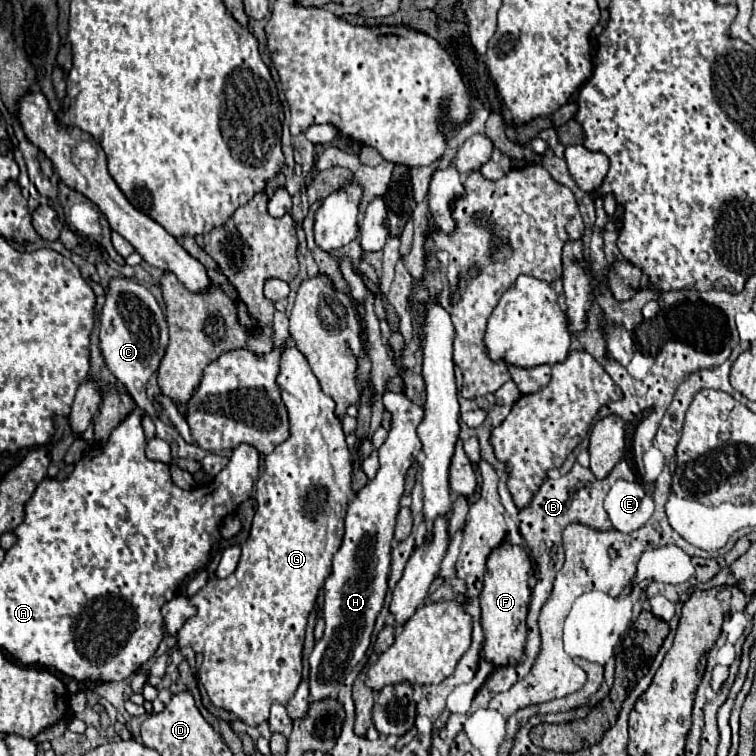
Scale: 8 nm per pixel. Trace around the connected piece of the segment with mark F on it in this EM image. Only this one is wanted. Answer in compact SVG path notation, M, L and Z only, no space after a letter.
M511 542L499 544L487 560L487 572L485 572L485 582L483 582L483 592L481 592L481 626L485 634L485 644L483 652L485 658L495 664L495 666L505 666L505 664L521 664L525 654L525 638L527 638L527 608L531 600L531 588L529 588L529 578L533 572L531 564L531 550L527 546L515 546Z

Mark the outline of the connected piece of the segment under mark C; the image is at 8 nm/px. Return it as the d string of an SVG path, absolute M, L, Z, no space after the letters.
M121 276L111 278L105 296L105 306L101 310L99 342L105 356L105 364L109 366L113 376L125 384L135 404L143 408L147 416L159 418L157 408L145 394L145 384L151 378L151 374L159 368L159 362L165 354L165 346L169 342L167 322L155 296L135 280Z

